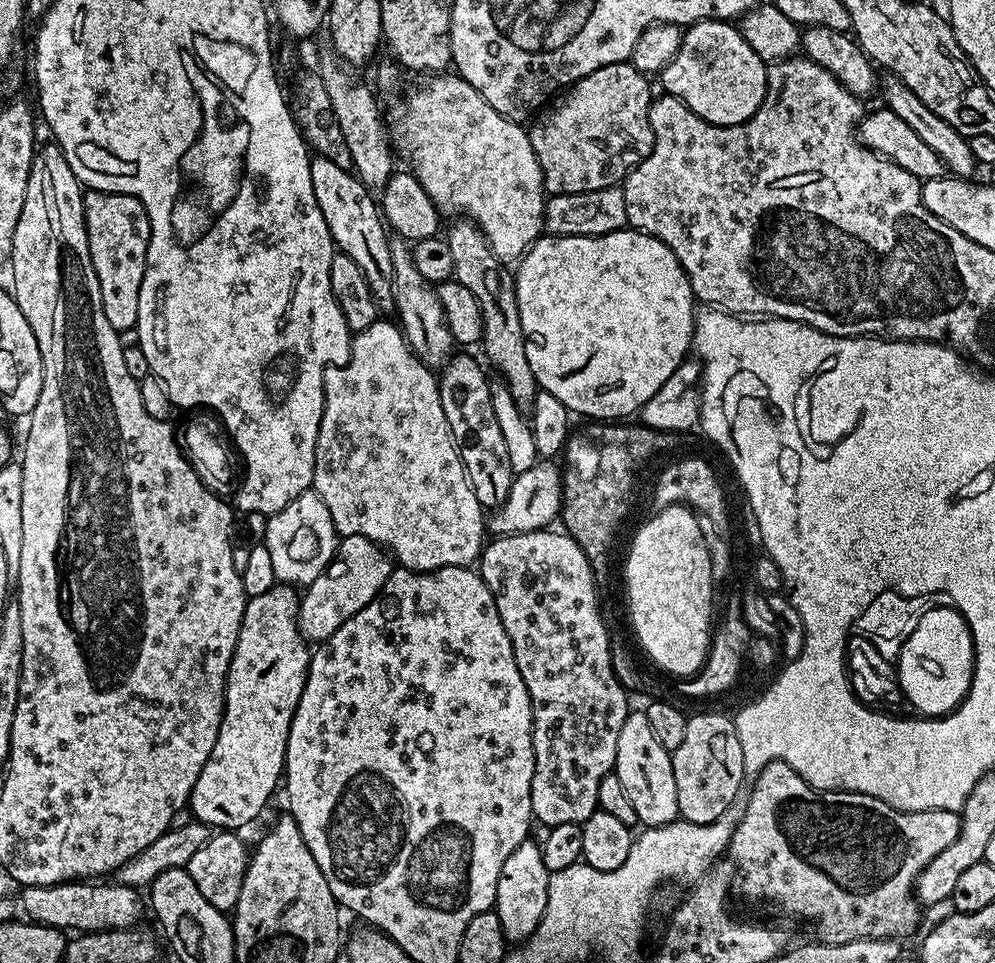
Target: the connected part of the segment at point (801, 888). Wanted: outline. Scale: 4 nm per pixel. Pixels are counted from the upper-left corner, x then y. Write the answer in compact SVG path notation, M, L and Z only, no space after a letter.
M781 760L770 762L751 784L748 801L742 804L740 821L726 851L727 859L732 859L740 875L742 895L777 904L786 915L809 920L816 931L815 939L822 944L900 940L917 931L922 908L914 895L916 879L946 846L954 846L960 812L903 812L870 794L819 792Z

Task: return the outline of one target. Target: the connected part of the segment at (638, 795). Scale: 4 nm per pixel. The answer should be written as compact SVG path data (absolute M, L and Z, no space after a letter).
M629 711L626 722L622 722L614 774L618 782L622 782L622 790L626 790L626 798L630 798L636 819L644 828L657 828L679 817L678 786L674 786L672 754L662 746L662 742L658 742L658 738L654 738L647 711Z

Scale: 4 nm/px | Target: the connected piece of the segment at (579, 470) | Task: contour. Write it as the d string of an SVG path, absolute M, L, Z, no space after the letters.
M588 422L585 428L580 428L571 433L567 444L564 445L562 460L568 465L562 468L562 503L559 519L564 520L563 531L567 532L574 542L586 554L590 564L604 567L604 551L608 547L608 540L612 533L613 525L622 514L630 510L628 499L632 496L632 487L636 484L636 471L647 460L655 458L659 452L667 453L672 444L677 440L674 432L659 432L647 428L639 422Z

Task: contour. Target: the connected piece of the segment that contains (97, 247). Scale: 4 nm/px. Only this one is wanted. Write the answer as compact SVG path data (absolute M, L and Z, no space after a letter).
M88 190L84 193L84 221L88 235L90 262L98 274L98 290L102 290L102 310L118 333L135 329L138 318L138 290L146 274L146 254L150 246L150 218L142 202L133 196Z

